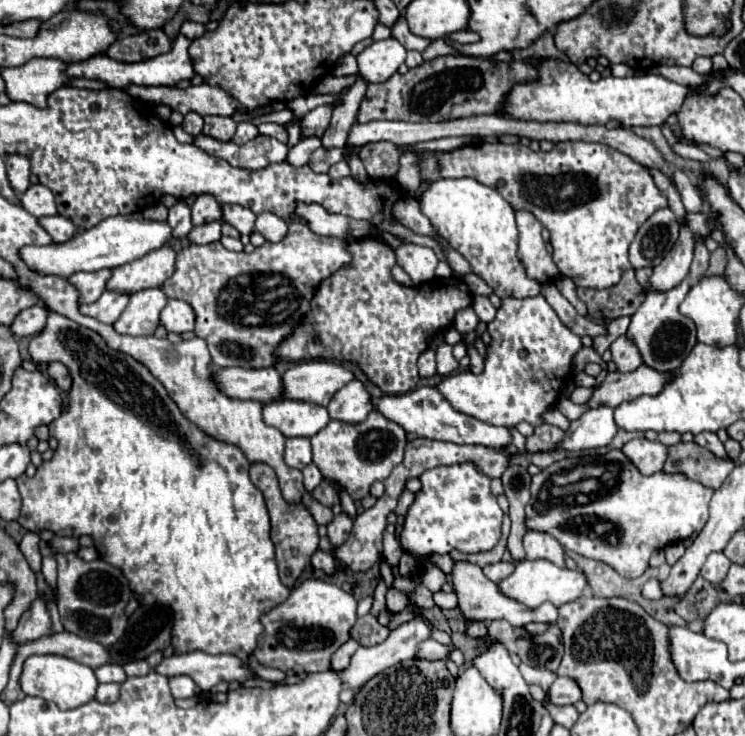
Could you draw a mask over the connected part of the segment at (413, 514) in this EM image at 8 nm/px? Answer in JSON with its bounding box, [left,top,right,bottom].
[400,464,502,556]

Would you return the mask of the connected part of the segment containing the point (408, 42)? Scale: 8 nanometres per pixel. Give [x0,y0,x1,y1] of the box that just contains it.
[392,14,430,52]

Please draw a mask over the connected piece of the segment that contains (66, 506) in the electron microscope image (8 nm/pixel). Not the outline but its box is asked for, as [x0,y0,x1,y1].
[16,312,290,658]

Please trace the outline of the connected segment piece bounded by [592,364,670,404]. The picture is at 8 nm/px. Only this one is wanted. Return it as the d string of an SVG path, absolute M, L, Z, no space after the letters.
M642 364L640 370L632 374L608 372L604 382L594 388L592 396L614 396L614 404L622 404L640 394L658 394L668 380L670 374L656 374L656 370L648 370L648 366Z

